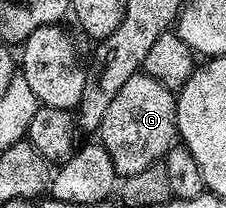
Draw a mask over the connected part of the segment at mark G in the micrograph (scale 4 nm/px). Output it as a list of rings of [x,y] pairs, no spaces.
[[[144,72],[131,76],[131,80],[127,80],[127,84],[119,88],[115,100],[111,100],[111,105],[103,115],[103,124],[99,131],[99,141],[107,148],[111,164],[115,164],[115,172],[122,179],[135,176],[135,172],[143,172],[143,168],[151,168],[155,163],[162,161],[178,138],[177,100],[174,91],[168,90],[163,84],[159,84],[159,80]]]

